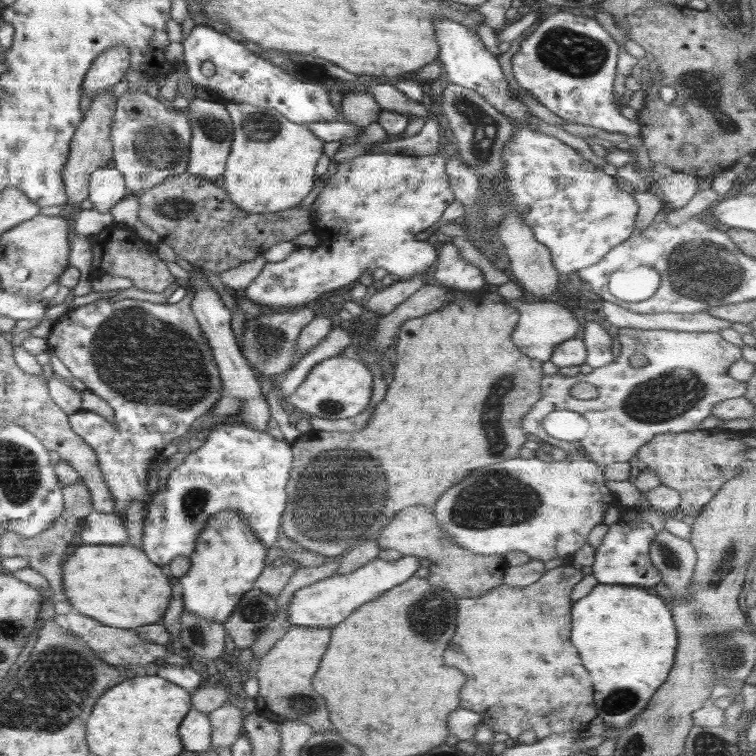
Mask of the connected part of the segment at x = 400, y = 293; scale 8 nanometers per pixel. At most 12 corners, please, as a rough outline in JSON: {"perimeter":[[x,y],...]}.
{"perimeter":[[426,276],[396,280],[371,291],[363,305],[384,316],[429,282]]}

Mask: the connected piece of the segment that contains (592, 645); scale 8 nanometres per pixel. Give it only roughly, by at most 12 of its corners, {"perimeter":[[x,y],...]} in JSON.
{"perimeter":[[598,583],[572,606],[597,716],[625,729],[674,665],[668,604]]}

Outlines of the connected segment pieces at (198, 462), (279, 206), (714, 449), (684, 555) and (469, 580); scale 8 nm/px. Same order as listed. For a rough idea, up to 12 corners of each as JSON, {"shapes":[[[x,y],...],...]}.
{"shapes":[[[218,425],[146,502],[142,551],[190,557],[216,513],[272,550],[292,443]],[[226,103],[224,190],[238,209],[297,205],[325,142],[276,109]],[[749,431],[657,434],[635,459],[696,518],[742,474]],[[666,529],[649,549],[671,598],[690,595],[697,555]],[[433,508],[400,510],[380,550],[432,561],[428,581],[457,599],[502,585],[500,554],[455,546]]]}

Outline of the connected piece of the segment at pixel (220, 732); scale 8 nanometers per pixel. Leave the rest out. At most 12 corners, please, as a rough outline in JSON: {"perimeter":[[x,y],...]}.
{"perimeter":[[229,701],[207,714],[213,749],[231,747],[245,713]]}

